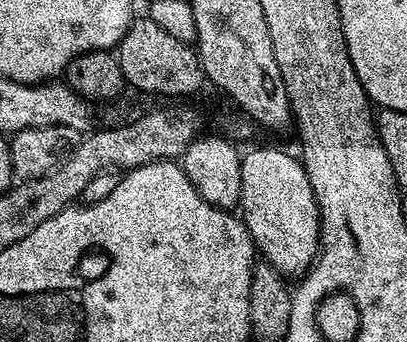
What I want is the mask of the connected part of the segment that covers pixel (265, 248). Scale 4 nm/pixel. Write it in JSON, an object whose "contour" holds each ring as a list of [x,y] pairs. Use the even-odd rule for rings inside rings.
{"contour":[[[258,146],[242,154],[240,217],[246,223],[257,253],[283,275],[310,269],[320,249],[318,205],[301,161],[286,150]]]}

